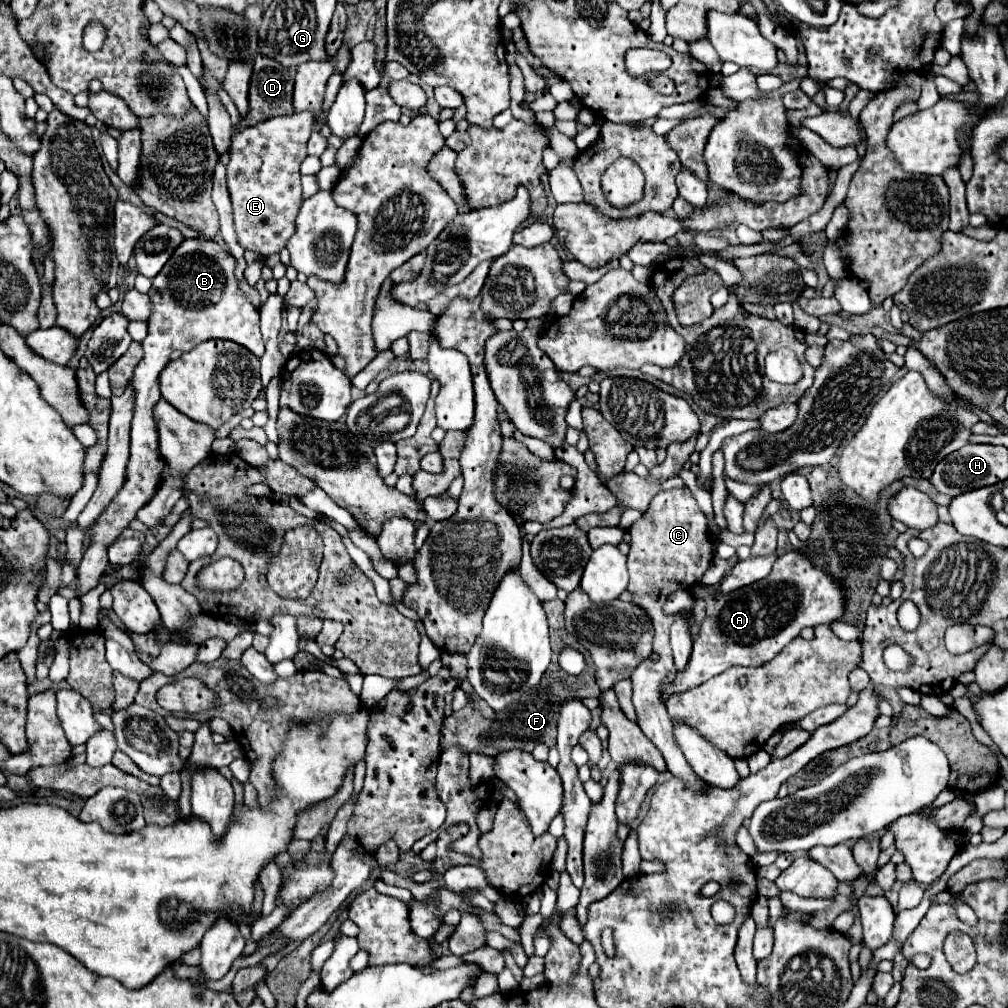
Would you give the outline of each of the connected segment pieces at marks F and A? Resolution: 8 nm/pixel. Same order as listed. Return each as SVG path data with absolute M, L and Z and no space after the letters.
M553 599L553 601L545 601L543 603L547 619L549 619L549 635L551 635L551 647L555 653L555 659L551 661L549 669L545 671L541 683L537 687L533 687L531 695L525 695L519 699L519 703L513 703L509 709L495 713L495 719L487 719L483 717L483 713L473 705L471 695L467 695L467 705L445 717L443 721L443 731L441 731L441 749L459 743L467 753L471 753L473 749L487 753L491 757L495 757L497 753L509 751L509 749L525 749L525 751L533 751L537 743L547 743L549 747L555 747L557 743L557 713L559 707L565 703L565 699L585 699L585 697L599 697L599 687L595 683L595 671L593 665L587 663L587 667L577 675L569 675L559 667L559 649L557 645L565 643L567 631L563 627L563 601Z
M789 551L773 563L773 569L765 581L741 587L729 595L707 595L705 603L707 619L693 641L689 663L661 689L663 701L667 701L673 693L685 693L687 689L705 683L729 667L759 667L771 661L799 635L803 627L839 621L845 611L845 593L841 583L837 583L835 577L829 577L825 569L817 567L809 557Z

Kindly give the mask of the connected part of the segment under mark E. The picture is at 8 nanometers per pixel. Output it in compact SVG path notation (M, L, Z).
M295 113L245 127L233 137L227 185L233 199L237 239L243 249L261 255L279 253L295 233L295 219L303 203L299 165L307 157L307 141L313 127L313 113Z

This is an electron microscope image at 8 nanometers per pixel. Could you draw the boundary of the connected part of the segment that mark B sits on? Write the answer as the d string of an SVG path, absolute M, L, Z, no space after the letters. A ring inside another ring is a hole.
M185 239L173 257L165 263L161 273L153 279L149 289L149 299L153 303L153 311L149 315L149 335L143 341L145 357L137 365L133 375L133 389L135 389L135 409L133 409L133 423L131 423L131 451L129 463L125 471L125 483L107 505L107 509L97 517L97 521L89 529L89 547L83 555L79 565L77 581L79 581L79 595L97 587L105 567L109 563L107 549L113 541L129 527L135 519L137 511L153 499L161 481L163 481L163 467L165 459L159 453L157 445L157 425L153 419L153 407L161 399L159 393L159 375L171 361L173 351L187 353L189 349L197 347L201 341L209 339L227 339L245 349L249 349L255 357L265 353L265 341L259 331L259 313L247 301L247 297L239 291L235 281L235 261L229 253L217 245L215 241L205 239Z

